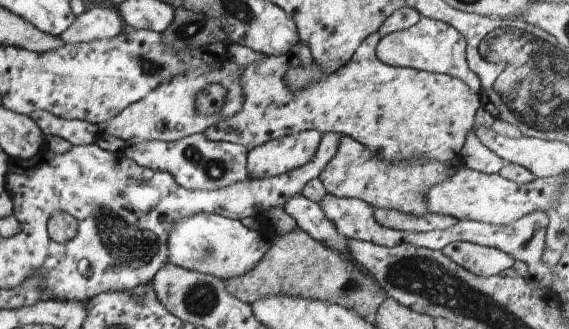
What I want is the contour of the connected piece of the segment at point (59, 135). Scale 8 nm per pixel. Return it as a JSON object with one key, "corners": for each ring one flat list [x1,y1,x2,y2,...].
{"corners":[[30,110,29,116,45,135,46,149,56,154,67,153,73,146,98,143,98,125,83,120,64,120,45,110]]}

